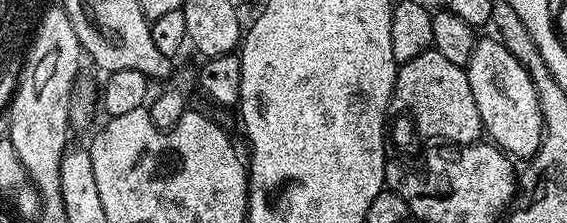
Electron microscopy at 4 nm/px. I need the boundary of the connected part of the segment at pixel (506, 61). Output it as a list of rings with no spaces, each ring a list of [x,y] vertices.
[[[480,38],[465,70],[486,138],[516,160],[526,161],[538,153],[545,134],[545,107],[540,92],[539,95],[535,92],[530,73],[519,64],[518,57],[505,44]]]

